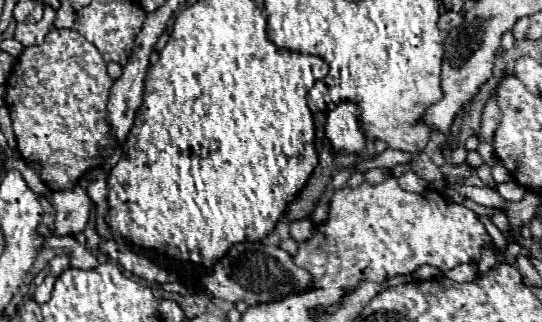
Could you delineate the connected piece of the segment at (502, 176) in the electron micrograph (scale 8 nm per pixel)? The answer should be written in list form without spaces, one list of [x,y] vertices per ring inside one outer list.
[[[496,161],[496,164],[492,166],[491,175],[497,184],[512,180],[512,176],[500,161]]]

